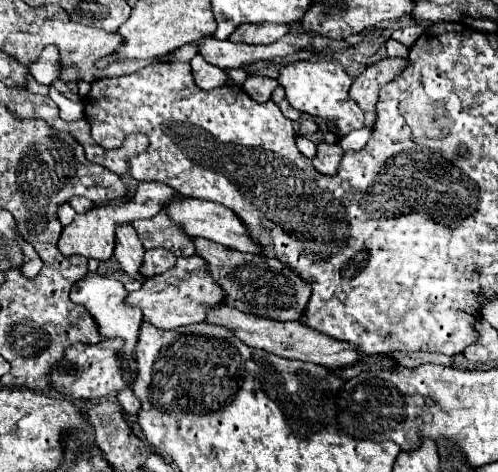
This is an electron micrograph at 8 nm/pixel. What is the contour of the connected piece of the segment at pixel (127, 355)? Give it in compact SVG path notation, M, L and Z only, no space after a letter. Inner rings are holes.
M91 272L87 274L87 278L77 282L73 286L73 290L71 290L71 302L81 304L81 306L87 308L87 312L95 318L95 322L99 326L101 338L105 338L105 340L121 338L125 342L115 354L117 354L117 358L121 362L121 374L123 374L125 382L131 384L133 374L131 374L129 364L133 360L133 350L135 350L135 344L137 344L137 338L139 338L139 326L143 322L143 312L139 308L135 308L135 306L127 306L125 298L127 298L127 290L123 288L121 282L99 276L99 274L91 274Z

